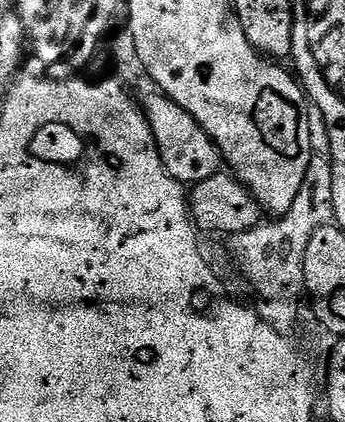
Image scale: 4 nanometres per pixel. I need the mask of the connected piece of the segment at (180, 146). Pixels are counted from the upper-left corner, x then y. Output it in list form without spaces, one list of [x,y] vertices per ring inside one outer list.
[[[162,92],[154,93],[148,96],[147,102],[142,103],[142,108],[153,132],[161,164],[167,169],[169,176],[182,182],[184,187],[190,188],[195,183],[209,180],[209,176],[220,173],[224,160],[215,142],[205,132],[205,128],[201,128],[201,124],[197,124],[197,120],[193,120],[193,116],[189,116],[189,112],[181,108],[181,104],[177,104]]]

